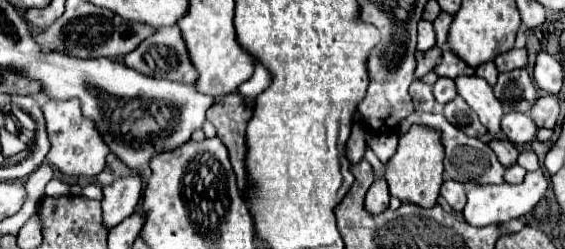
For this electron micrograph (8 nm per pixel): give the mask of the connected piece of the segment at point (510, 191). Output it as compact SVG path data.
M540 169L526 173L524 181L520 185L500 183L500 185L472 187L468 191L468 203L464 207L464 217L474 227L486 227L486 225L492 225L492 223L506 223L510 219L524 217L526 213L530 213L538 205L538 201L544 197L546 189L548 189L548 181L546 181L546 177Z

